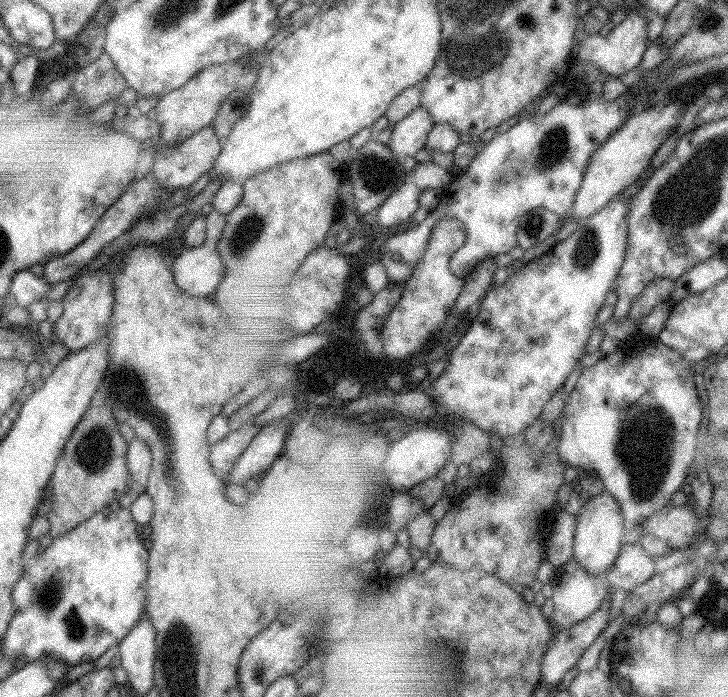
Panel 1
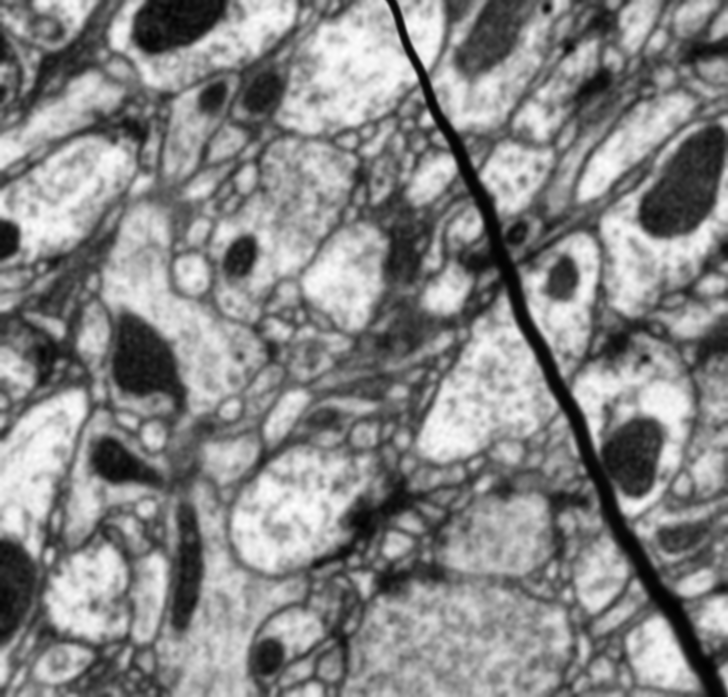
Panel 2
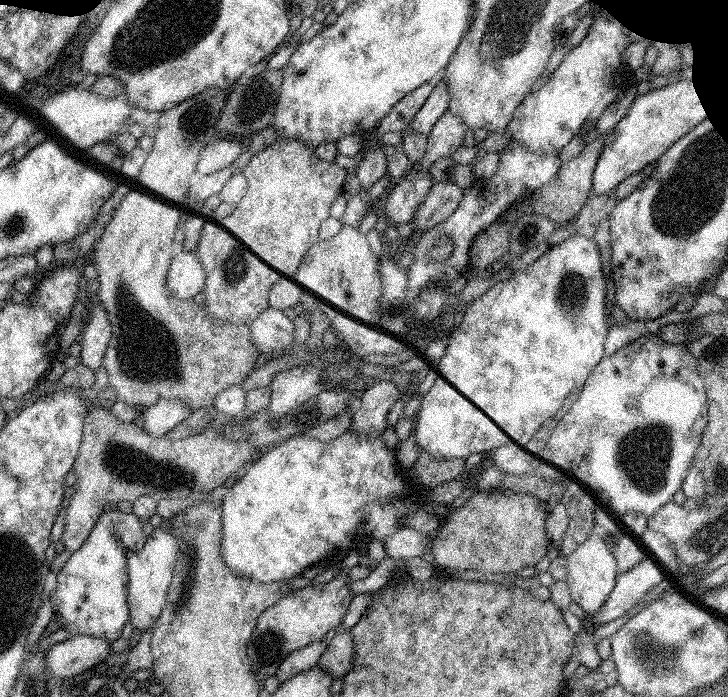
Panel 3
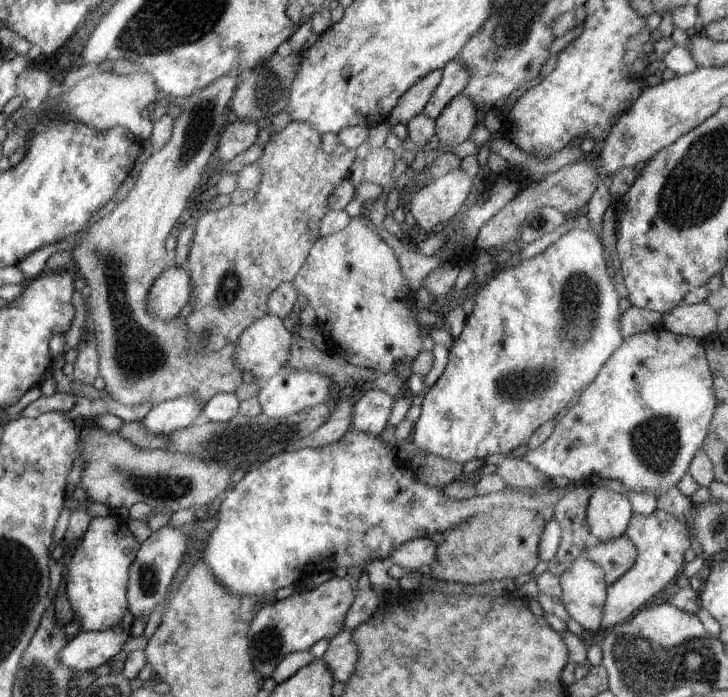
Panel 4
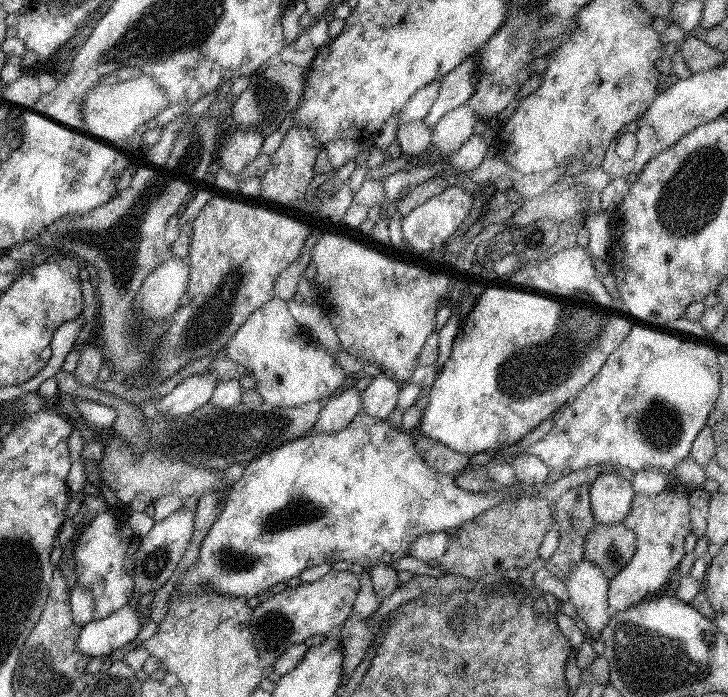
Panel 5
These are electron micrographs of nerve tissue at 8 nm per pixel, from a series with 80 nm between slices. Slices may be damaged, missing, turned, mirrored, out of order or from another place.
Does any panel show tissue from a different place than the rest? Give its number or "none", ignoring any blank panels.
none

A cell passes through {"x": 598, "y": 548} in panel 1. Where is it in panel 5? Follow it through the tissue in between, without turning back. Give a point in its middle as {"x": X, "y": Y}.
{"x": 611, "y": 496}

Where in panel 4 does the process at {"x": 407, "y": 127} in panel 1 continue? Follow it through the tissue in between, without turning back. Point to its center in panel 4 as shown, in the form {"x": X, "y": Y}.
{"x": 455, "y": 79}

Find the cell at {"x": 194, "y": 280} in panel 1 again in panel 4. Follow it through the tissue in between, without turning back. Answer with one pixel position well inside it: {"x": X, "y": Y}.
{"x": 174, "y": 288}

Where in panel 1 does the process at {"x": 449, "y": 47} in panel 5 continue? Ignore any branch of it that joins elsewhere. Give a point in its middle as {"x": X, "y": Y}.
{"x": 337, "y": 75}

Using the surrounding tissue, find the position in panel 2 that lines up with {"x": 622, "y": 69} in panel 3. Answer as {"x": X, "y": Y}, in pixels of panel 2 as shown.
{"x": 609, "y": 72}

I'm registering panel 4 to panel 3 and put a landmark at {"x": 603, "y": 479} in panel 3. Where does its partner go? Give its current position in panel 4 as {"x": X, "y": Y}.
{"x": 612, "y": 467}

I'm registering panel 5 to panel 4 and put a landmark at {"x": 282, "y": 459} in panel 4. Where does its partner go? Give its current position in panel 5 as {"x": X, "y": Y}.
{"x": 284, "y": 452}

